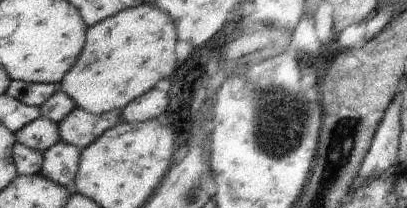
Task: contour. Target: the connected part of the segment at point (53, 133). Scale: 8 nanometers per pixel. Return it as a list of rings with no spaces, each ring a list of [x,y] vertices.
[[[40,117],[29,123],[24,129],[17,131],[17,141],[44,153],[62,141],[59,124],[52,120]]]

